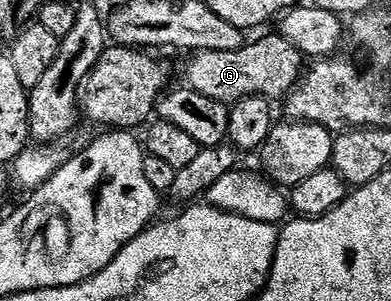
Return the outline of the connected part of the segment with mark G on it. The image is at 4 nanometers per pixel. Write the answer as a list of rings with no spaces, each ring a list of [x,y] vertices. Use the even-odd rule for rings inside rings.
[[[273,32],[253,43],[247,42],[235,51],[203,51],[194,53],[187,66],[188,87],[232,105],[249,96],[263,96],[273,102],[289,96],[305,68],[305,56],[279,32]]]

